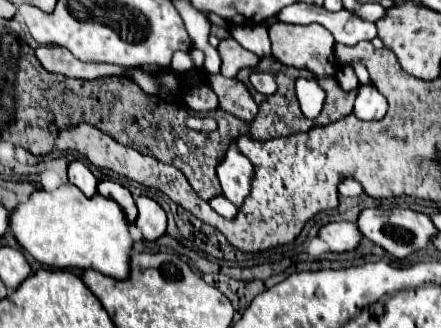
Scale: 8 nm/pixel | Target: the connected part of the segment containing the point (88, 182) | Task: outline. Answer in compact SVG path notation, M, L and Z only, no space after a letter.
M75 160L75 162L69 164L69 182L73 186L77 186L85 196L93 196L97 192L97 178L79 160Z

